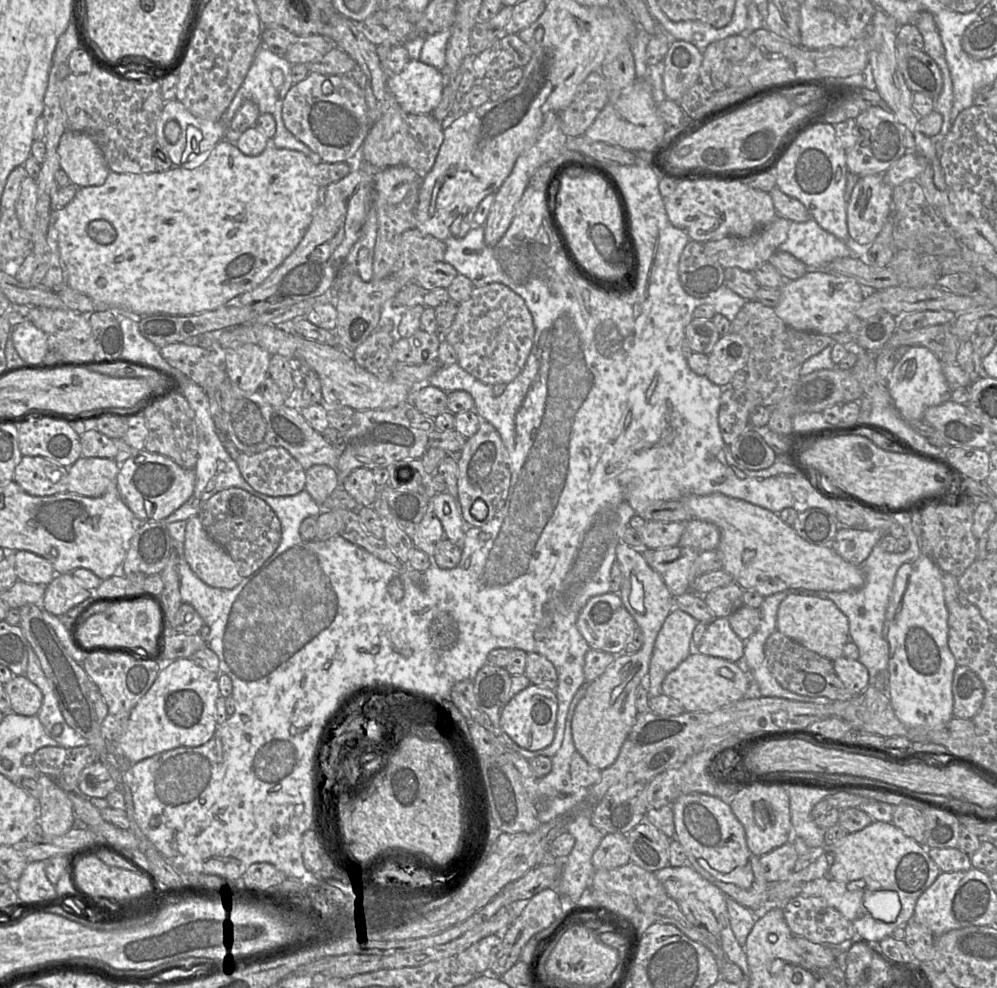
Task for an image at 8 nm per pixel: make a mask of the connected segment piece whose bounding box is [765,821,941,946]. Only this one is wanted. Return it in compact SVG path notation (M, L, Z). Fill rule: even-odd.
M873 821L864 829L847 834L842 840L833 845L825 846L824 853L813 859L803 867L797 867L787 878L775 883L769 883L767 889L767 900L765 910L772 907L782 907L787 901L798 896L819 897L824 899L828 905L838 910L848 919L855 928L858 939L877 945L885 937L898 927L905 925L913 919L914 909L918 898L935 882L941 870L928 854L928 849L917 843L913 838L903 834L892 822ZM864 880L865 887L857 891L849 891L847 885L851 881ZM880 891L895 891L900 899L901 910L894 922L886 923L872 917L864 906L866 894Z

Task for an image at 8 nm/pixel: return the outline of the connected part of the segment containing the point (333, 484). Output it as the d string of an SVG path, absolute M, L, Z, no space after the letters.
M315 464L306 470L305 490L321 505L339 487L335 468L325 464Z

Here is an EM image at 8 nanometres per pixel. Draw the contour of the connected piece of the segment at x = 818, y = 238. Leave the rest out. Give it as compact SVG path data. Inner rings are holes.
M813 218L806 222L790 222L787 238L778 247L778 250L792 254L809 269L827 269L828 264L836 258L857 258L844 242L821 228Z

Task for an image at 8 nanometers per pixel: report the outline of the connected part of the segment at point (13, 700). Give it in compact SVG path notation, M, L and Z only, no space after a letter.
M25 675L13 676L4 687L13 713L23 716L38 714L43 696L40 689Z

